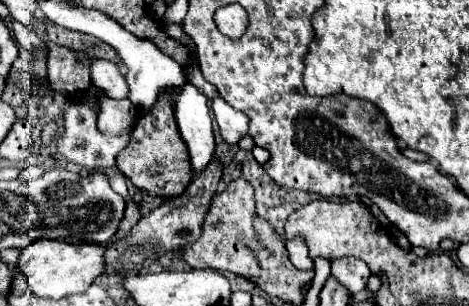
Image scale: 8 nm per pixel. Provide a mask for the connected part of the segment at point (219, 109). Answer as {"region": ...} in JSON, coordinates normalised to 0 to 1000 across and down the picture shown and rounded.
{"region":[[[456,314],[452,359],[469,412],[469,438],[486,471],[507,471],[529,438],[529,379],[512,373],[507,359],[495,359],[495,346],[478,333],[478,320]]]}

